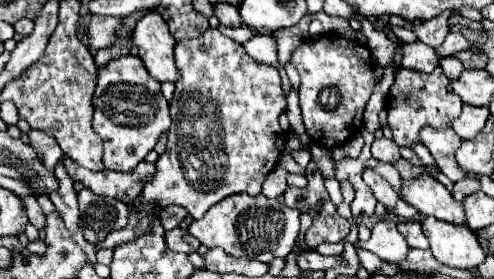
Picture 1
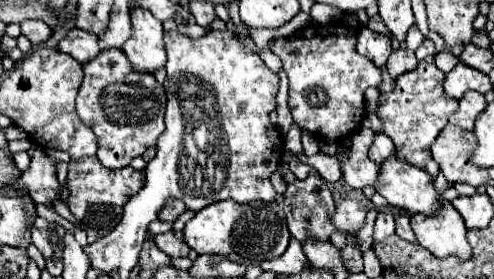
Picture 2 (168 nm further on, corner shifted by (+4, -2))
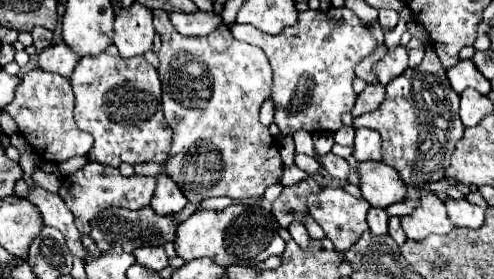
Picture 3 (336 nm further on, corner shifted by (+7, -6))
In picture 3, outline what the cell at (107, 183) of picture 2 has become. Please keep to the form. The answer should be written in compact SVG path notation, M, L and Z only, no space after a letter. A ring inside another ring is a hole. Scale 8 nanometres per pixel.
M88 163L82 171L62 179L62 187L60 187L58 195L64 199L64 203L72 211L76 227L84 235L88 235L88 223L102 209L106 209L106 207L126 207L126 209L146 207L146 205L150 205L154 187L156 187L156 177L142 177L142 175L122 177L116 167L106 167L106 165L100 165L100 163Z

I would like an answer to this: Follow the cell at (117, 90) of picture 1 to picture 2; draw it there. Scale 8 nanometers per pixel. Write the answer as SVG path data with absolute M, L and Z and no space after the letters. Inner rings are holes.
M103 49L95 59L83 65L83 71L85 77L77 95L77 115L97 135L97 157L103 167L127 167L135 157L153 147L165 131L165 89L153 75L137 73L121 49Z

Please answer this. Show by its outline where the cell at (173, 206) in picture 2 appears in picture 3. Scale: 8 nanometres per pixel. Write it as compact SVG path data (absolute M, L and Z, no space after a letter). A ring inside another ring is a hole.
M158 175L156 179L158 179L158 183L156 183L152 203L150 203L152 209L158 215L170 215L170 213L182 211L184 205L188 203L188 199L180 191L180 187L176 187L176 183L172 183L172 179L168 179L168 175Z

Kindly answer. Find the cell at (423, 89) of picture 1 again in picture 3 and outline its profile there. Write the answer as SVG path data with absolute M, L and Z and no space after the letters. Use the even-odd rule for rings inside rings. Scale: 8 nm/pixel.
M428 47L422 63L416 69L406 69L402 75L398 75L396 79L392 79L392 83L386 85L386 97L376 111L366 113L362 117L356 117L352 121L354 129L368 127L368 129L376 129L382 135L382 161L386 165L392 165L406 185L422 187L424 183L440 181L444 177L444 171L448 169L448 159L452 157L452 151L464 133L464 125L458 117L458 95L450 93L448 87L450 85L446 79L446 71L444 71L440 59L436 59L436 51L432 47ZM416 81L420 81L420 83L416 83ZM426 81L436 83L436 89L432 91L434 101L448 103L450 95L452 95L452 127L444 133L442 131L438 133L438 129L430 131L428 127L424 127L428 121L426 111L420 113L422 103L418 103L414 99L416 91L418 91L414 87L424 89ZM440 87L444 87L444 89L440 89ZM436 97L442 97L442 99L436 99Z

